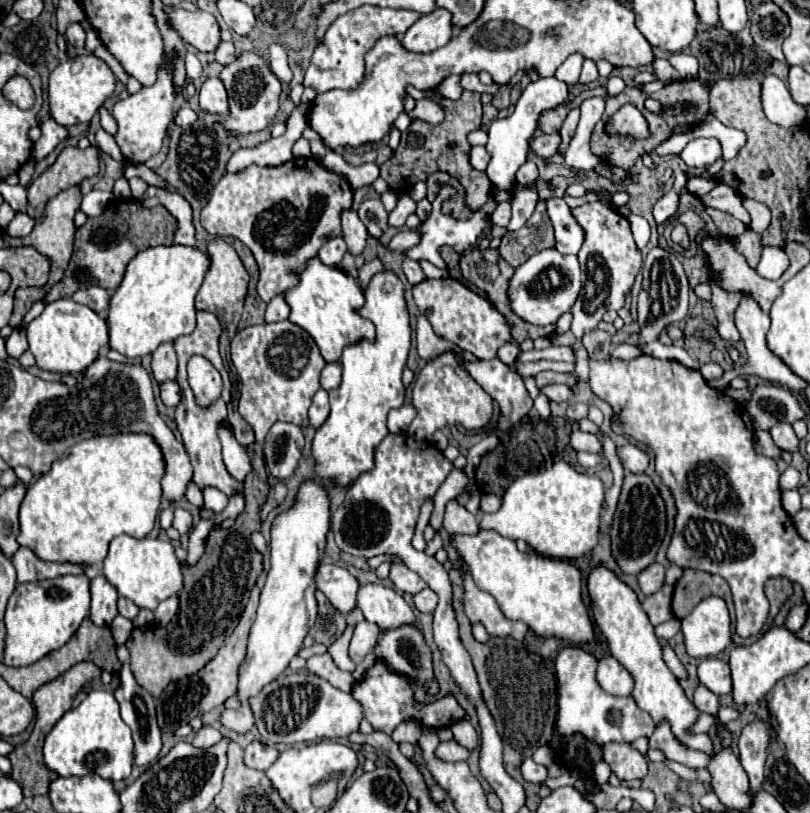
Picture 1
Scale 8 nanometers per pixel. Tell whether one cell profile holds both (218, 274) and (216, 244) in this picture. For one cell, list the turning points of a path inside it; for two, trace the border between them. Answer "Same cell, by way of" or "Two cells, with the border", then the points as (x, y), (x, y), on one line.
Same cell, by way of (218, 259)

